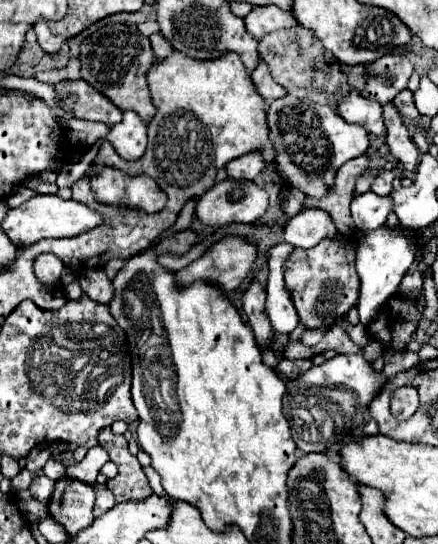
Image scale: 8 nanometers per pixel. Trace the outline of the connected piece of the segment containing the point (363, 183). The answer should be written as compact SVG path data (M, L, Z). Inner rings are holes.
M364 173L364 177L360 177L358 181L356 181L356 187L354 187L354 191L352 191L352 195L360 195L360 193L366 193L366 191L370 191L370 185L372 185L372 179L374 179L374 173Z

